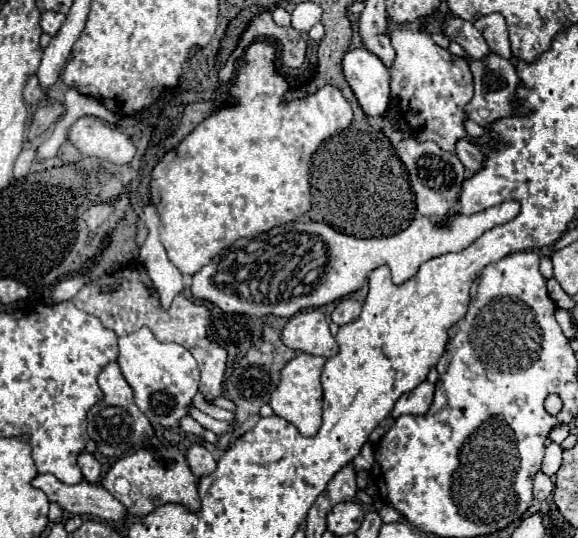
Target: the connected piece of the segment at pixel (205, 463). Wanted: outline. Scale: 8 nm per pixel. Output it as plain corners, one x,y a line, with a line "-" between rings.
192,445
188,449
186,459
188,459
188,465
190,465
190,469
192,469
192,473
196,477
210,475
216,469
216,461
214,461
212,453
206,447
202,447
202,445

